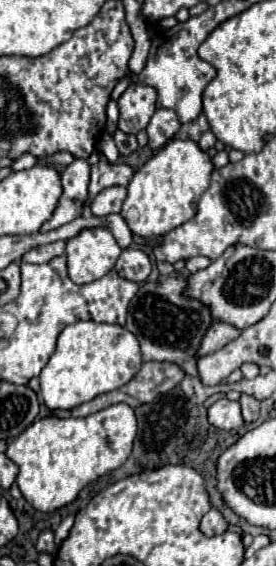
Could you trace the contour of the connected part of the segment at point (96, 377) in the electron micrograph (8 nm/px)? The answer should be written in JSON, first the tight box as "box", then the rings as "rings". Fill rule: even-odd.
{"box":[41,322,141,410],"rings":[[[77,322],[67,328],[57,338],[57,348],[49,358],[47,366],[41,370],[41,394],[49,410],[71,410],[81,406],[99,394],[113,392],[127,382],[131,382],[141,370],[141,348],[137,338],[129,334],[119,324],[97,324],[97,322]]]}

